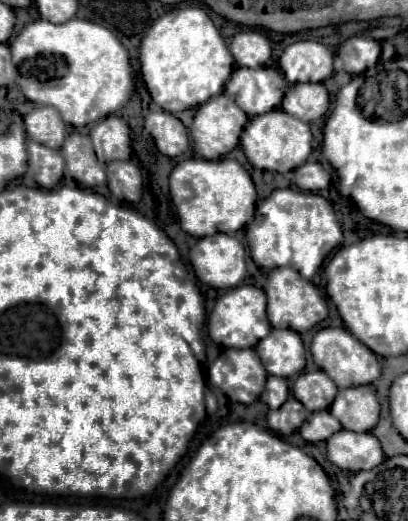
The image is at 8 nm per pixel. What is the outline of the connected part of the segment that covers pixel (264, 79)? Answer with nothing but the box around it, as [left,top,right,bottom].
[225,67,287,115]

